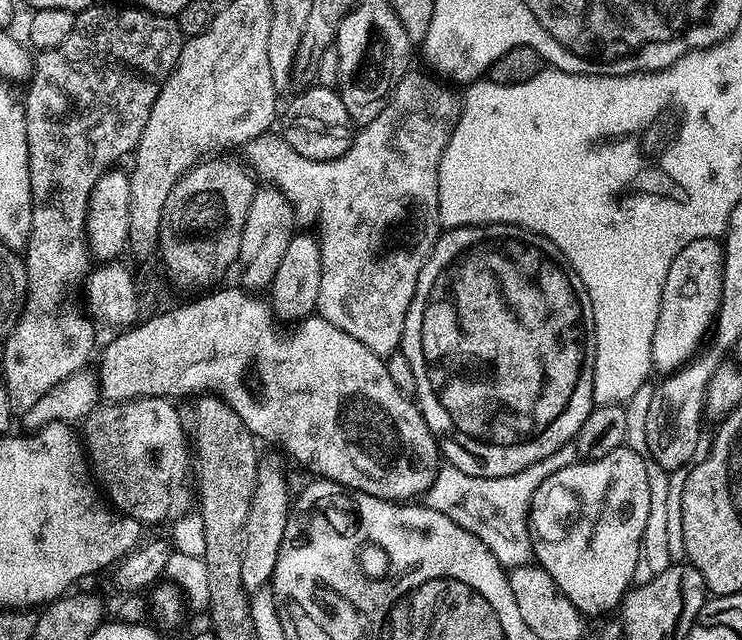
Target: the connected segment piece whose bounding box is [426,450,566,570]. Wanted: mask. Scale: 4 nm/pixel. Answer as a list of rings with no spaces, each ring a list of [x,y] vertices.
[[[553,450],[544,460],[537,460],[534,466],[497,480],[482,480],[478,476],[462,474],[462,470],[451,466],[441,467],[436,481],[426,493],[427,507],[446,514],[446,518],[477,536],[505,570],[521,568],[534,556],[530,527],[532,499],[547,476],[564,468],[566,460],[560,455],[559,451]]]

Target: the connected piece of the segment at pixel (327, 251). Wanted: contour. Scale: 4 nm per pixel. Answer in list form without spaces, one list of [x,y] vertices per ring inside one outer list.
[[[409,70],[404,73],[404,77],[396,83],[392,90],[392,95],[388,97],[388,103],[384,105],[382,114],[374,118],[374,122],[363,125],[355,133],[352,145],[346,150],[344,156],[339,156],[333,160],[311,160],[302,158],[291,148],[291,146],[279,135],[265,134],[256,137],[255,147],[260,147],[260,156],[268,160],[268,180],[267,183],[281,192],[285,199],[292,204],[292,211],[296,217],[297,225],[312,224],[315,220],[320,220],[320,254],[322,256],[322,286],[318,286],[318,302],[316,307],[319,315],[325,320],[329,320],[338,330],[350,334],[350,338],[358,338],[362,346],[366,346],[375,356],[386,358],[391,352],[397,351],[401,347],[404,339],[404,327],[406,326],[406,314],[410,310],[410,302],[414,298],[414,290],[418,282],[418,274],[426,262],[426,258],[432,252],[436,244],[436,238],[441,231],[440,211],[438,210],[438,166],[442,154],[446,150],[448,140],[456,128],[456,119],[460,116],[462,100],[447,88],[447,83],[441,82],[435,75],[423,76],[420,72]]]

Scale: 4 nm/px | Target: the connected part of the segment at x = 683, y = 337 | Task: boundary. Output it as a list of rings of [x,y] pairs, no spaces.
[[[702,238],[690,242],[690,246],[682,249],[674,262],[670,262],[670,274],[666,274],[666,282],[662,286],[658,326],[654,326],[652,343],[652,366],[657,373],[671,374],[697,355],[696,347],[705,343],[716,323],[723,282],[724,250],[719,239]]]

